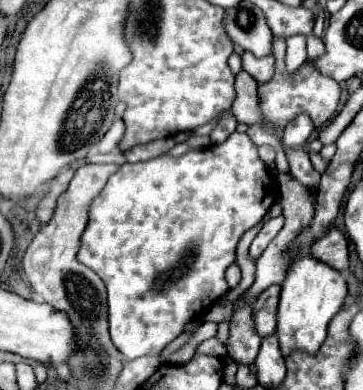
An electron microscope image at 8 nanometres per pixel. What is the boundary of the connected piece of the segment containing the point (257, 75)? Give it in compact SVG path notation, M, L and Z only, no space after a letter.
M244 51L242 55L242 69L248 71L258 83L266 83L274 75L274 57L254 57L250 51Z

